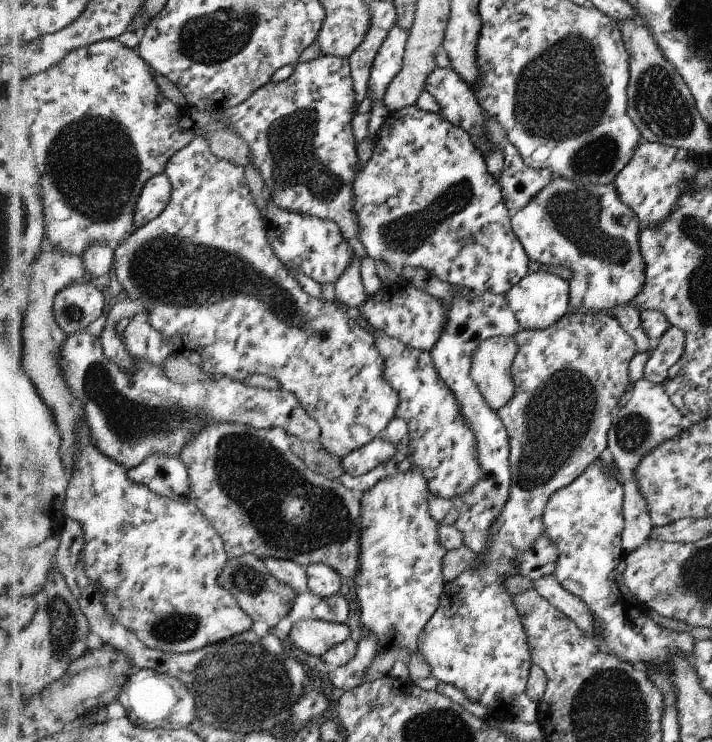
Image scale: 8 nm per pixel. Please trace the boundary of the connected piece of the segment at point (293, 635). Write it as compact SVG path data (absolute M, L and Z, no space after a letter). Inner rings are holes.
M304 619L293 624L288 641L314 661L334 647L342 645L348 637L350 632L344 623Z

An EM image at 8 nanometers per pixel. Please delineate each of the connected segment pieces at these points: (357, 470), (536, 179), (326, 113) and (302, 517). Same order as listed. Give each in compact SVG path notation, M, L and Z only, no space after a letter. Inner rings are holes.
M380 435L374 438L374 441L342 458L341 464L345 473L354 478L370 473L372 470L377 469L378 466L389 462L397 451L398 446L395 443L389 442Z
M506 142L502 152L504 165L498 182L505 206L509 208L510 215L514 216L553 181L554 175L549 169L536 169L526 164L512 143Z
M321 55L308 63L298 62L294 73L285 82L268 82L246 103L221 112L221 119L226 119L250 144L254 163L265 183L265 194L270 194L278 207L336 222L354 252L362 257L360 219L356 212L352 212L352 180L358 164L351 126L355 114L352 64L346 57Z
M210 423L193 435L193 441L180 458L189 467L194 500L225 539L230 559L251 553L260 558L287 559L307 567L325 563L354 584L361 568L360 495L344 487L339 480L310 471L294 454L288 432L280 427L258 429L241 423Z

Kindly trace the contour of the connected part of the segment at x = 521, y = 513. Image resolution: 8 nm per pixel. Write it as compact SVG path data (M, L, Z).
M570 311L564 314L559 322L556 322L556 324L550 326L548 329L519 330L514 335L514 338L516 338L518 347L520 347L517 357L514 360L512 371L513 382L516 384L516 394L507 405L497 412L509 434L509 462L512 468L513 480L510 488L509 501L505 505L505 509L502 510L501 517L498 518L491 530L489 552L484 557L478 557L479 560L485 560L486 563L481 568L478 568L478 570L466 570L461 576L458 576L458 579L444 584L444 595L441 598L441 605L437 613L428 622L422 634L420 634L418 648L420 648L421 658L433 668L431 677L436 678L436 680L443 684L454 686L458 692L463 693L463 696L468 701L484 706L484 709L488 710L488 717L513 719L522 723L534 723L539 717L537 703L524 694L524 692L527 692L526 680L528 680L528 670L530 670L531 652L529 651L528 638L514 600L512 600L512 596L510 596L504 587L503 581L508 575L520 574L520 567L517 566L516 558L521 556L523 551L532 549L534 542L544 534L546 530L544 513L546 506L550 502L550 498L558 493L558 491L569 486L572 482L575 482L578 476L583 474L586 468L594 464L601 454L607 453L608 431L612 428L613 414L618 409L618 406L622 404L622 400L624 400L624 396L628 392L630 386L629 366L630 362L637 355L637 344L636 340L626 332L625 328L617 320L612 320L612 316L606 316L606 314L601 314L600 312L591 313L590 311Z

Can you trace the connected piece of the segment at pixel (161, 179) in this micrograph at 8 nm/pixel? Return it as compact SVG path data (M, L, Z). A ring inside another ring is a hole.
M163 173L155 177L145 187L144 193L138 202L136 227L142 229L156 221L166 208L170 206L174 193L174 186L168 174Z

